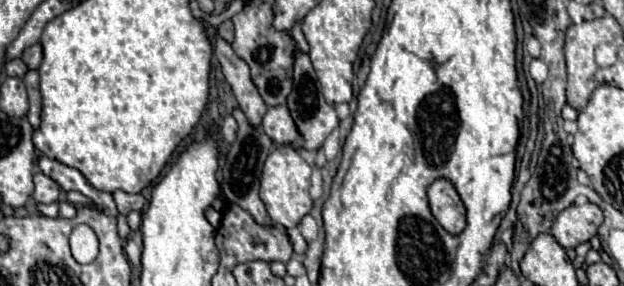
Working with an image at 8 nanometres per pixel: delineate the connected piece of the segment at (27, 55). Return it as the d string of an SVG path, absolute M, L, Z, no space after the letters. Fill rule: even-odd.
M33 44L33 46L29 46L23 52L23 62L27 64L29 70L37 70L41 60L43 60L43 48L41 48L41 44Z

